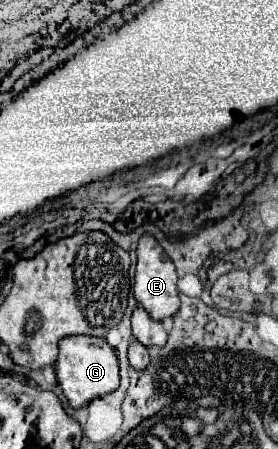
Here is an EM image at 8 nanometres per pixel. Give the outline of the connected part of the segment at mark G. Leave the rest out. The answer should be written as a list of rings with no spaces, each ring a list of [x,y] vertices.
[[[93,336],[63,338],[59,342],[59,358],[55,362],[55,374],[71,408],[81,408],[91,400],[111,394],[119,388],[119,362],[115,350],[105,342],[105,338],[93,338]]]

